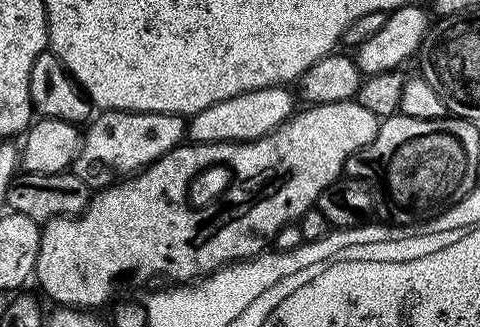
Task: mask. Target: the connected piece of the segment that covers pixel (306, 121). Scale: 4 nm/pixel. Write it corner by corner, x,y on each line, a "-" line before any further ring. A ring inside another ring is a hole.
341,101
340,103
324,103
323,105
312,105
302,107
295,112
293,117
287,119
283,125
276,127
268,135
264,135
255,141
213,141
212,143
183,143
177,145
172,151
168,151
156,163
152,163
147,169
142,169
125,179
115,180
114,184
106,189
97,190
86,204
83,213
76,217
57,217
45,222
41,226
40,235
40,255
36,255
36,267
34,268
33,280
38,281
38,285
51,297
58,307
67,309
81,309
83,311
98,311
101,305
109,306
111,302
119,296
121,289
126,289
130,284
138,285
141,281
150,281
153,277
167,277
170,283
193,283
203,277
209,277
218,269
226,265
232,265
235,261
245,261
253,259
267,248
266,245
285,225
293,226
304,215
304,211
315,208
320,191
328,187
328,183
338,180
343,176
346,160
356,151
368,147
372,139
376,139
380,118
372,115
372,111
366,110
357,101
-
213,165
223,165
234,178
215,195
211,201
206,201
203,205
186,205
186,196
190,193
190,184
201,175
205,169
210,169

